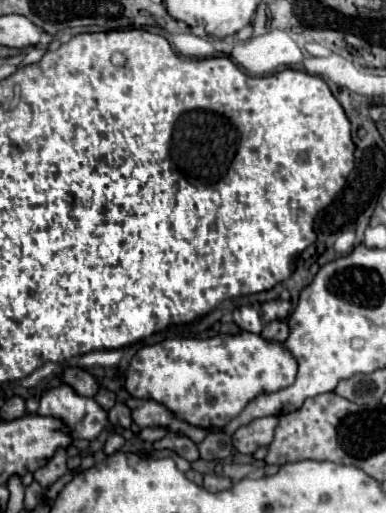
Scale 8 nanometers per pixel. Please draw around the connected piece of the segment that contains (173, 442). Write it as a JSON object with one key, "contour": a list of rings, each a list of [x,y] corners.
{"contour":[[[169,431],[161,441],[155,441],[153,447],[155,447],[155,449],[171,449],[171,451],[175,451],[177,455],[185,457],[187,461],[197,461],[197,459],[199,459],[195,441],[189,439],[189,437],[185,437],[185,435],[177,435],[175,431]]]}

